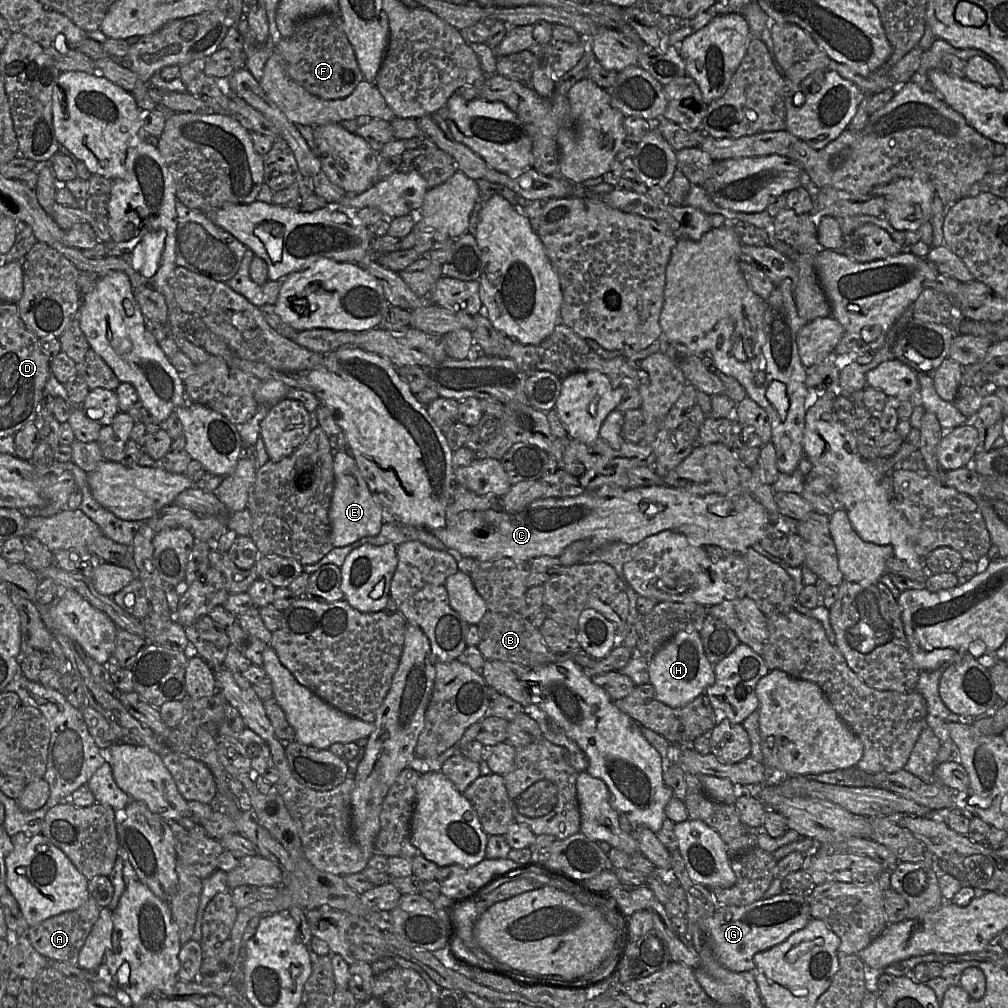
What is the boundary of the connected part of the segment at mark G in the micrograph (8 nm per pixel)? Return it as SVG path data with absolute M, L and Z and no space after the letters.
M807 892L796 895L782 893L747 905L719 905L707 919L705 933L722 966L730 971L746 972L755 969L756 953L784 942L793 933L804 928L811 918Z

